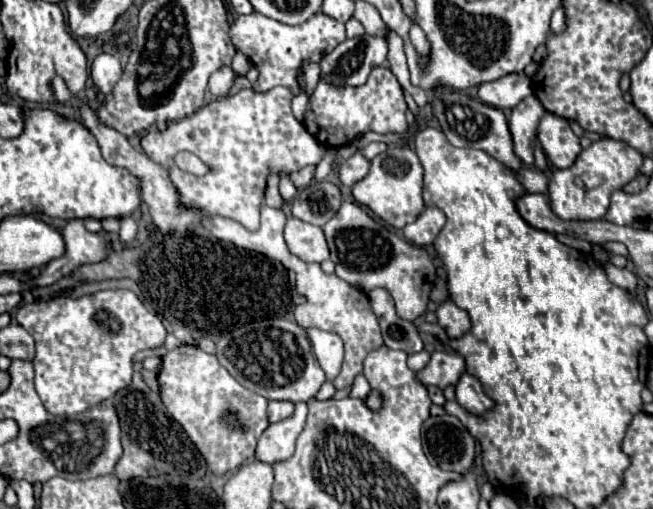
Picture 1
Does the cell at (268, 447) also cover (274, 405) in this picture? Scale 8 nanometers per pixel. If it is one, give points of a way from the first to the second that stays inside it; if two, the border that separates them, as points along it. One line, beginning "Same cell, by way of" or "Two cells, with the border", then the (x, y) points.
Two cells, with the border (270, 423), (280, 422), (281, 420), (286, 420), (287, 418), (289, 418), (289, 416), (293, 414), (294, 403)

